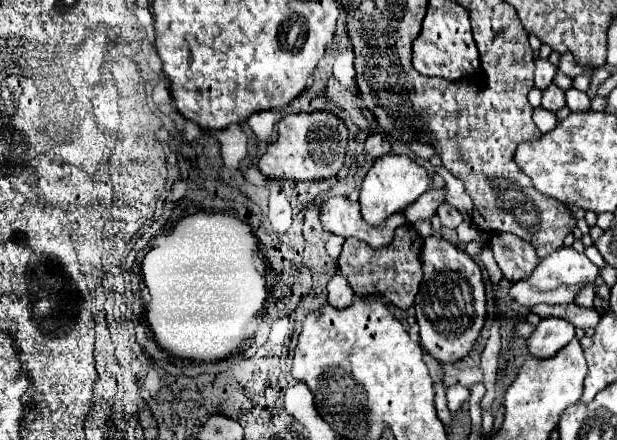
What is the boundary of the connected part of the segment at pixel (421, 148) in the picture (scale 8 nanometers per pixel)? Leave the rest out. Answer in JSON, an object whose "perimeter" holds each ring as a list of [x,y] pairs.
{"perimeter":[[[412,142],[410,150],[412,150],[416,156],[424,158],[424,160],[430,160],[430,158],[434,156],[434,148],[428,146],[428,144],[422,144],[422,142]]]}

